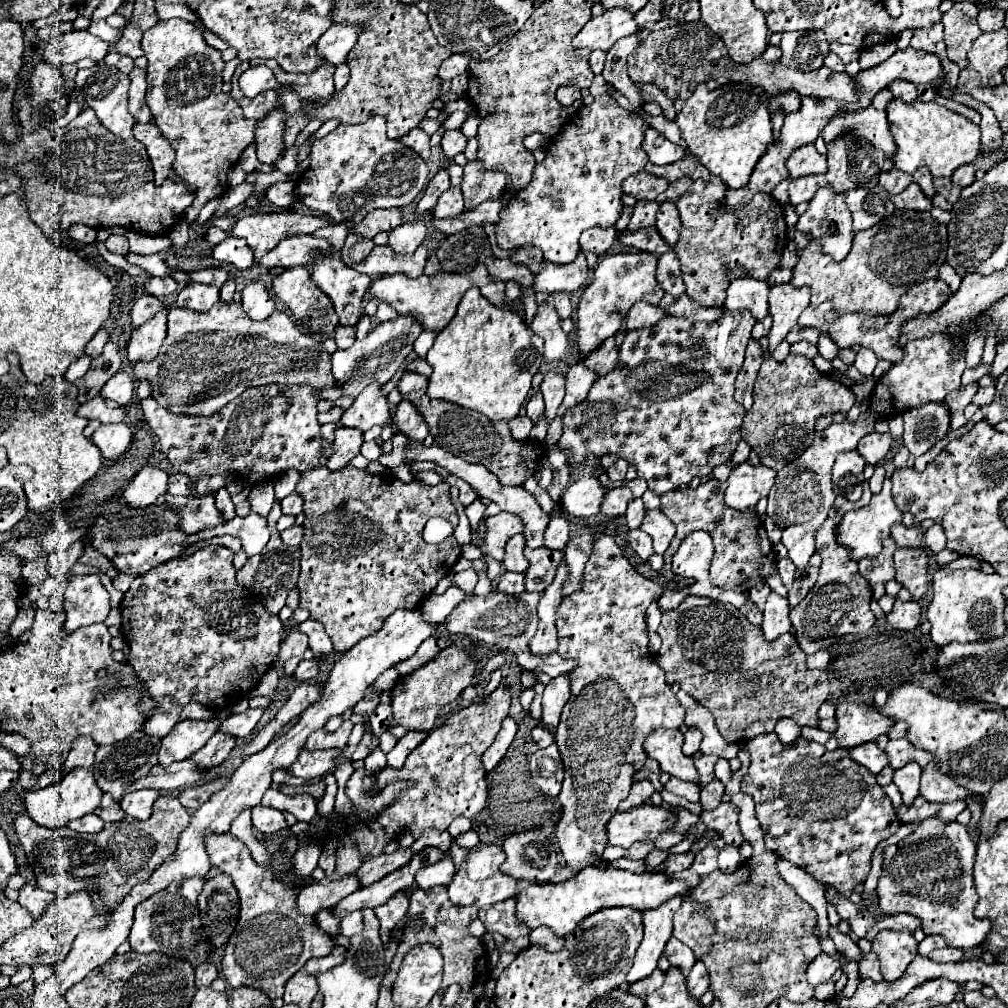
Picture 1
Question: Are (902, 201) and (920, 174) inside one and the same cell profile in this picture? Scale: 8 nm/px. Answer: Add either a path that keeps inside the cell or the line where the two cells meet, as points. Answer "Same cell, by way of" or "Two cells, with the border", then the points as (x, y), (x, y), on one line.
Two cells, with the border (912, 182), (919, 185), (921, 191), (923, 191), (923, 193), (927, 197), (929, 197), (929, 199), (932, 199)

